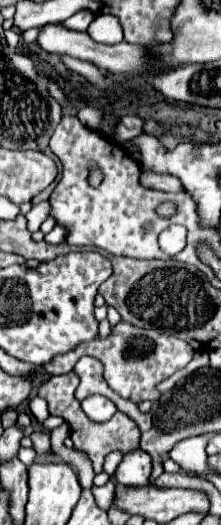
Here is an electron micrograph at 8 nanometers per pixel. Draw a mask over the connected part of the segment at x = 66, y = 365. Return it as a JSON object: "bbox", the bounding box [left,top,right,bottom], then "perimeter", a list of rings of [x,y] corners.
{"bbox":[45,321,193,403],"perimeter":[[[125,321],[117,323],[111,331],[111,335],[107,339],[93,339],[85,345],[79,345],[77,349],[65,353],[63,357],[55,357],[53,361],[49,361],[49,365],[45,365],[49,375],[61,375],[61,373],[69,373],[73,371],[75,363],[83,357],[83,355],[91,355],[97,357],[103,367],[105,367],[105,381],[107,385],[117,391],[121,397],[131,399],[133,403],[141,403],[141,401],[157,401],[161,397],[161,393],[157,391],[157,385],[171,377],[175,371],[183,369],[191,359],[193,359],[193,349],[189,347],[189,343],[173,337],[173,335],[163,335],[159,331],[151,331],[151,329],[139,329],[133,327]]]}

